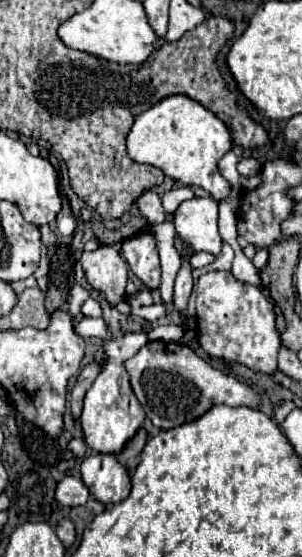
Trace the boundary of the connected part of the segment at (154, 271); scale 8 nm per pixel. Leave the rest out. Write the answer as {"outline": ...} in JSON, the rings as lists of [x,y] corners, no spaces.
{"outline":[[[140,233],[122,243],[122,257],[128,261],[132,273],[150,289],[160,287],[160,257],[156,239],[150,233]]]}

